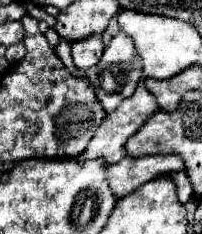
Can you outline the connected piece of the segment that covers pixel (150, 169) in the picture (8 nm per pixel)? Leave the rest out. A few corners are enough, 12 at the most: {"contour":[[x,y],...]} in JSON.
{"contour":[[174,154],[126,156],[108,168],[122,198],[164,172],[186,172]]}

